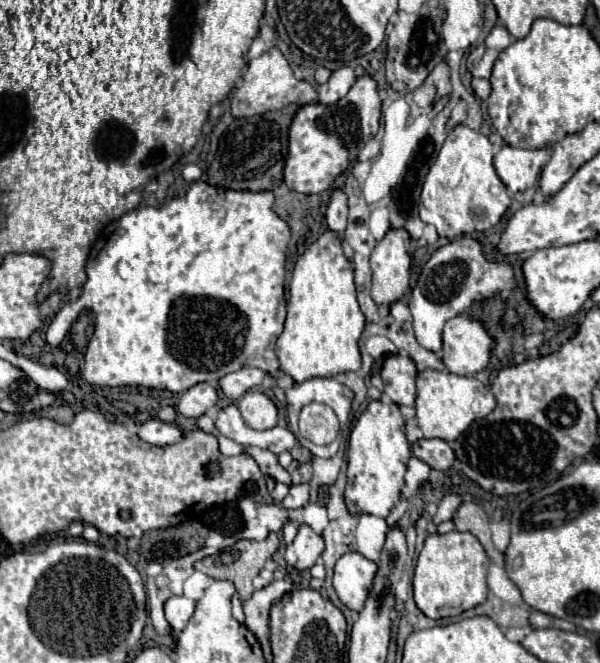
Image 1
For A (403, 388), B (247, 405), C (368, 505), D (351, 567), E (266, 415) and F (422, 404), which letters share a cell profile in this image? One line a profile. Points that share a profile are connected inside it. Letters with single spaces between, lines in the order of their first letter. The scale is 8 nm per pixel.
A
B E
C
D
F

